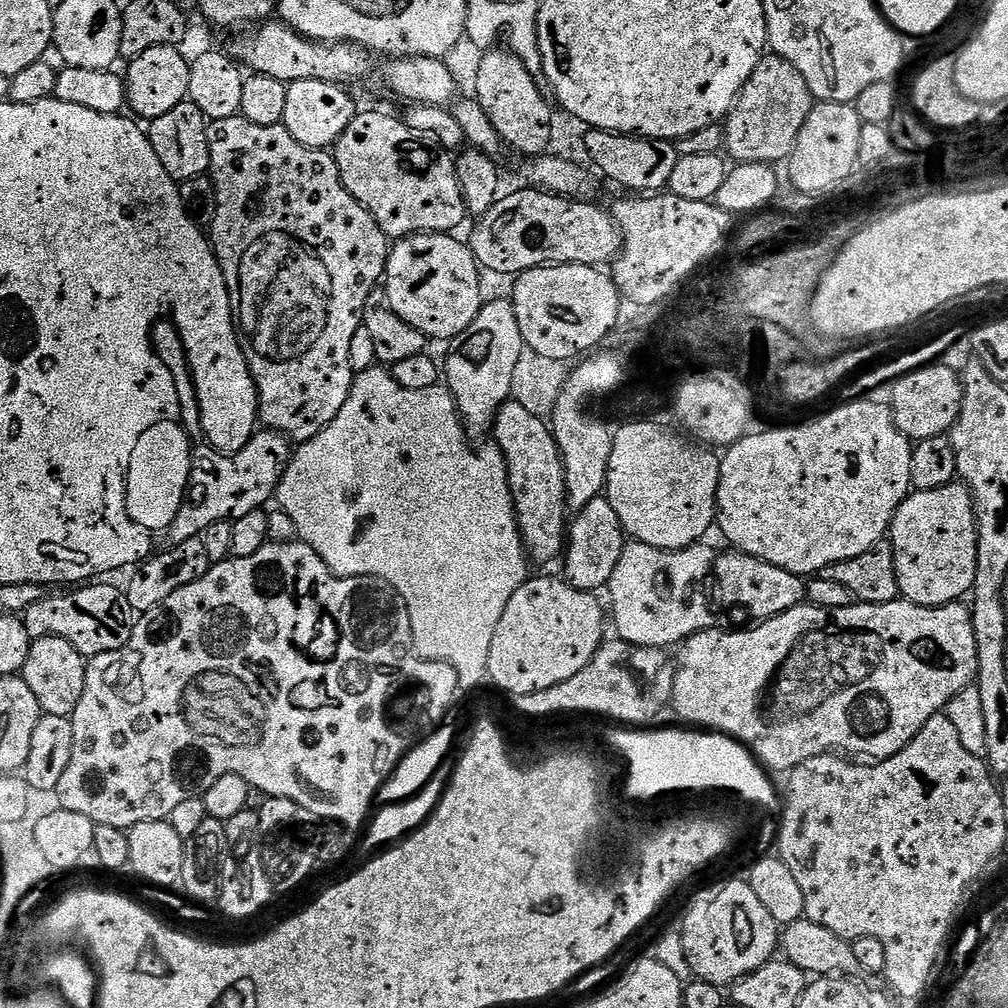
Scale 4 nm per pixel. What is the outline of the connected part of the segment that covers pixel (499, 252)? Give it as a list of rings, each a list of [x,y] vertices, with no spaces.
[[[531,186],[510,193],[508,204],[497,202],[485,216],[479,217],[477,224],[480,225],[470,239],[476,263],[485,273],[497,272],[509,278],[550,264],[611,265],[624,246],[620,226],[611,211],[604,209],[603,212],[598,205],[584,202],[580,198],[553,196]]]

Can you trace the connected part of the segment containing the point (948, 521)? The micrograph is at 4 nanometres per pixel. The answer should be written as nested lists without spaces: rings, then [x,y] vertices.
[[[953,482],[938,490],[913,491],[909,494],[892,519],[890,539],[894,550],[900,596],[903,599],[918,606],[941,608],[943,604],[963,601],[971,593],[978,562],[976,509],[972,506],[972,495],[963,483]]]

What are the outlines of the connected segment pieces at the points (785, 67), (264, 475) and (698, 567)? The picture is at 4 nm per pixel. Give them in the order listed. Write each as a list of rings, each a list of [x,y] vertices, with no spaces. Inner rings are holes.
[[[765,55],[758,62],[754,74],[750,74],[726,117],[723,128],[727,155],[732,155],[733,161],[742,164],[775,165],[776,160],[787,161],[798,142],[802,126],[806,126],[806,118],[810,118],[813,103],[814,97],[810,86],[806,86],[806,78],[802,78],[802,74],[798,74],[798,70],[780,56]]]
[[[271,430],[257,431],[242,450],[231,454],[216,451],[211,446],[197,447],[192,453],[192,474],[177,517],[169,525],[166,536],[172,544],[203,537],[214,522],[237,520],[245,514],[261,511],[268,499],[277,495],[280,480],[294,455],[287,436]]]
[[[629,539],[622,550],[622,558],[618,558],[618,566],[614,566],[614,574],[610,574],[610,582],[606,586],[610,624],[611,627],[612,624],[616,627],[615,635],[634,646],[668,650],[671,649],[671,644],[679,646],[696,632],[708,631],[714,624],[712,608],[708,605],[708,588],[710,592],[710,577],[716,567],[717,555],[717,549],[712,549],[708,542],[691,544],[682,550],[658,550],[654,546],[646,546],[646,542]]]

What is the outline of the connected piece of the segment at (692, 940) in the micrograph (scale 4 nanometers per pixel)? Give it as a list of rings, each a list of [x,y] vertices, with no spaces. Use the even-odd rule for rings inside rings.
[[[747,879],[728,880],[717,888],[704,888],[692,900],[688,913],[684,916],[684,949],[686,958],[692,967],[693,977],[705,980],[711,984],[731,986],[741,980],[746,974],[758,970],[767,964],[778,952],[778,925],[774,918],[766,911],[766,906],[758,902],[754,890],[749,886]]]

